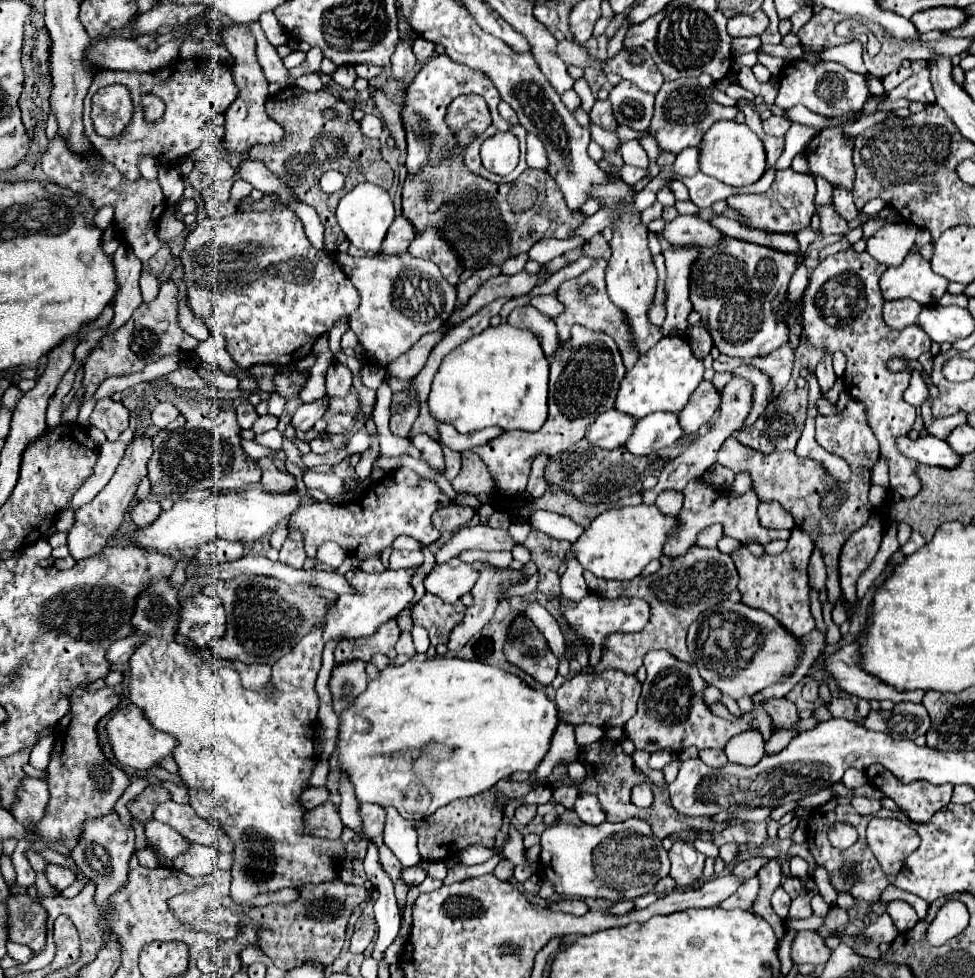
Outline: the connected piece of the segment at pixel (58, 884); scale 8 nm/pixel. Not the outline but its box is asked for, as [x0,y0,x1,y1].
[45,864,75,890]

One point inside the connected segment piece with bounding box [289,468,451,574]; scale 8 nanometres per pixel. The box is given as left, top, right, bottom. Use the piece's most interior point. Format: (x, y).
(401, 502)

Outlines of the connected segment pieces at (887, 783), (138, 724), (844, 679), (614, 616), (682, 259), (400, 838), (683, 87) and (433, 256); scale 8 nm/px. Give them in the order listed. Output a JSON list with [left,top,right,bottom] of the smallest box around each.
[[879,770,953,824],[107,704,177,772],[825,644,925,702],[561,594,649,667],[661,246,701,336],[383,808,421,868],[649,78,739,154],[409,228,463,286]]

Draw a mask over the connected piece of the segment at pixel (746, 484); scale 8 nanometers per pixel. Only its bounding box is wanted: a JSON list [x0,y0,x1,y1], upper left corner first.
[729,474,751,496]

